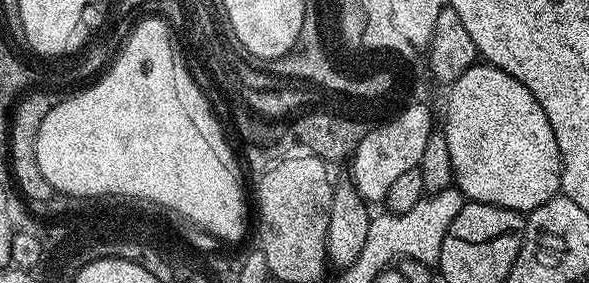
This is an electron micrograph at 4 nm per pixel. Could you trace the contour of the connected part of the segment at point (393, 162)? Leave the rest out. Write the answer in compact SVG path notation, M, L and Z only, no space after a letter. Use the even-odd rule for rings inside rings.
M406 104L398 117L390 116L384 124L379 124L377 128L371 130L359 143L357 150L351 154L351 162L353 161L351 180L366 202L384 202L387 191L391 191L391 186L395 184L395 179L399 179L399 175L404 175L406 171L420 166L423 150L427 147L427 139L435 131L431 113L428 104L424 104L422 109L412 109Z

